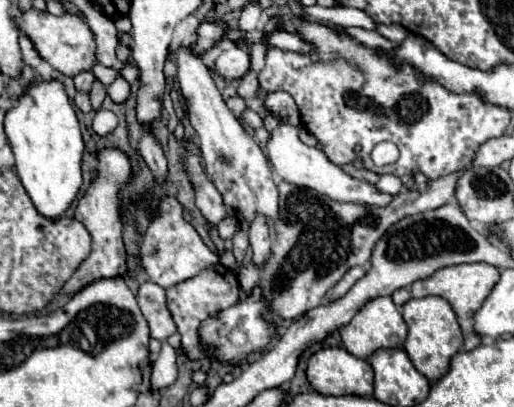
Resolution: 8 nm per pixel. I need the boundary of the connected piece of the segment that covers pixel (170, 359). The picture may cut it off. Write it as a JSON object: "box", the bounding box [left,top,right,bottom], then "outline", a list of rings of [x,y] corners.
{"box":[151,340,177,388],"outline":[[[165,340],[161,344],[159,358],[153,362],[153,374],[151,374],[151,386],[153,388],[165,388],[171,386],[177,378],[177,354],[175,348]]]}

